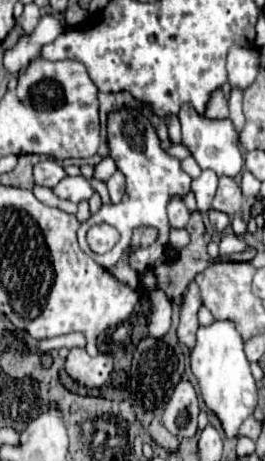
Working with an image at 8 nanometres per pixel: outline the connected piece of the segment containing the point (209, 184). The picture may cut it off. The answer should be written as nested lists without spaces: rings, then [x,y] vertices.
[[[201,171],[201,175],[197,179],[193,179],[193,183],[191,183],[191,191],[197,199],[197,211],[201,211],[201,213],[209,211],[211,201],[217,191],[217,175],[213,171]]]

